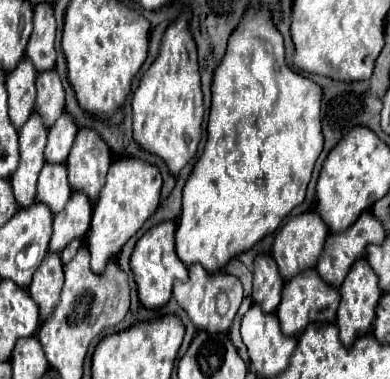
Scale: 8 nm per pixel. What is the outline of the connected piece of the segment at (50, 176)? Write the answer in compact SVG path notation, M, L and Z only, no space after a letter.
M44 164L38 178L38 194L36 198L50 206L56 214L60 212L72 194L72 186L68 184L68 168L66 164Z

